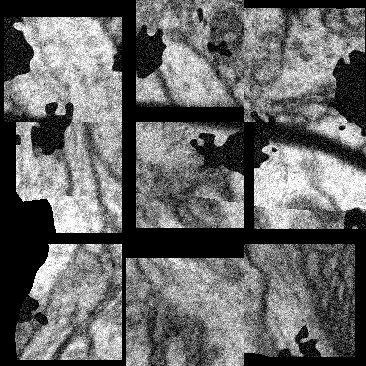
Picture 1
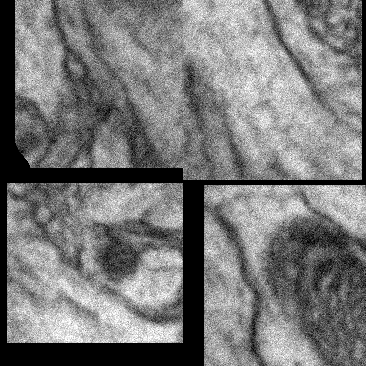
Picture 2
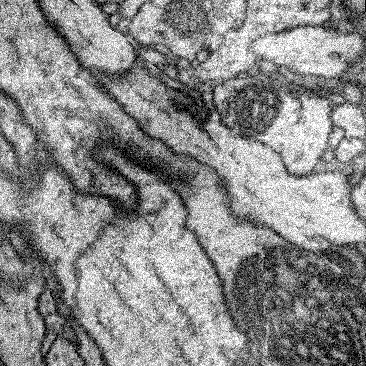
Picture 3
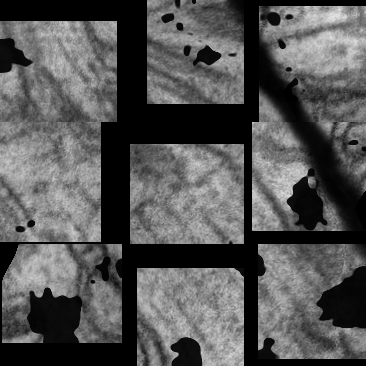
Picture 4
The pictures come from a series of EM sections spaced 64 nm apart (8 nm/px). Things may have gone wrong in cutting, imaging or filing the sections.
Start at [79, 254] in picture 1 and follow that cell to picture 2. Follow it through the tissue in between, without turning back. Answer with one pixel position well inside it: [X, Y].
[82, 90]

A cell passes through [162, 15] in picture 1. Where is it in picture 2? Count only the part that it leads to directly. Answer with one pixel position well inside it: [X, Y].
[317, 25]

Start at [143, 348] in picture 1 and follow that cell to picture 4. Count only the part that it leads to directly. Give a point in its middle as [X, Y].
[108, 305]

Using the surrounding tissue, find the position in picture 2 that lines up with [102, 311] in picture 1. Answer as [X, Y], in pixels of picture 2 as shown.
[99, 134]

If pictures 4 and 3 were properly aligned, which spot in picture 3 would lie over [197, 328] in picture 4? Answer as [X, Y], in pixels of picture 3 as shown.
[142, 347]

